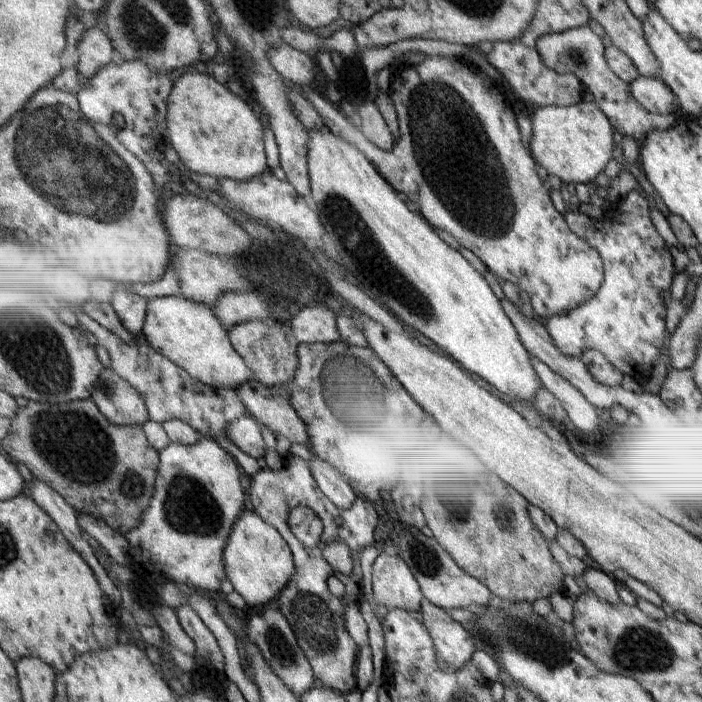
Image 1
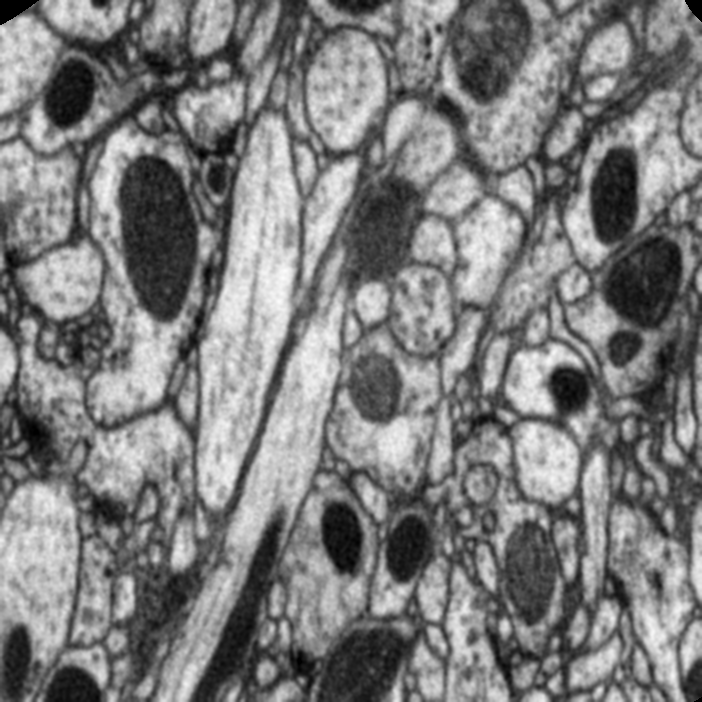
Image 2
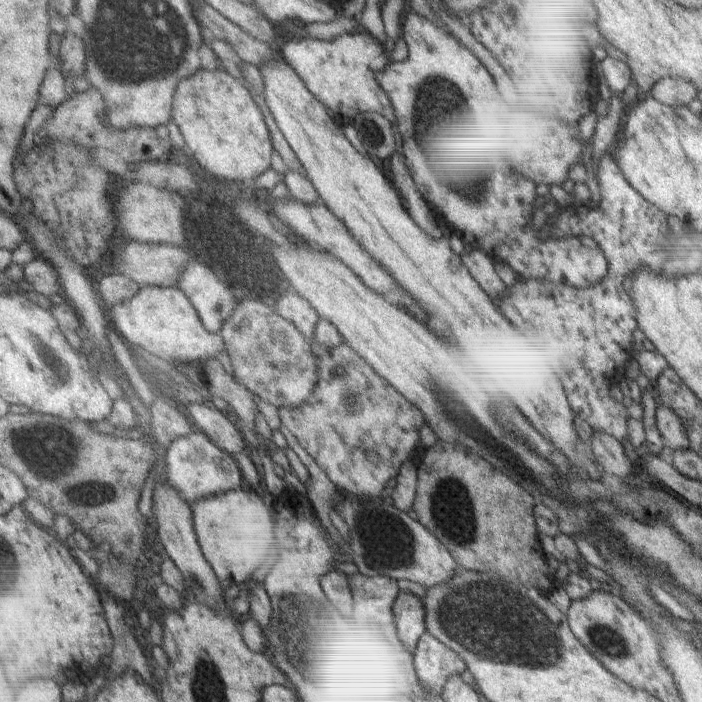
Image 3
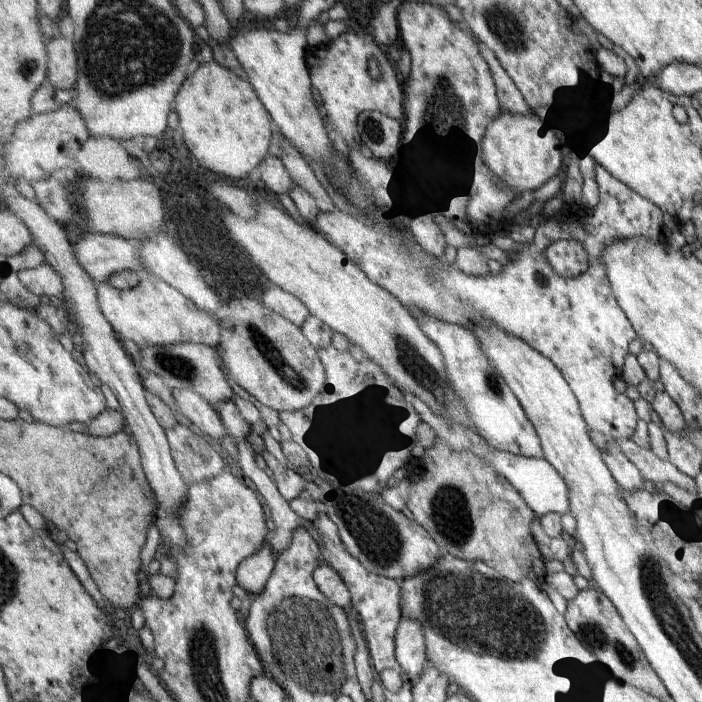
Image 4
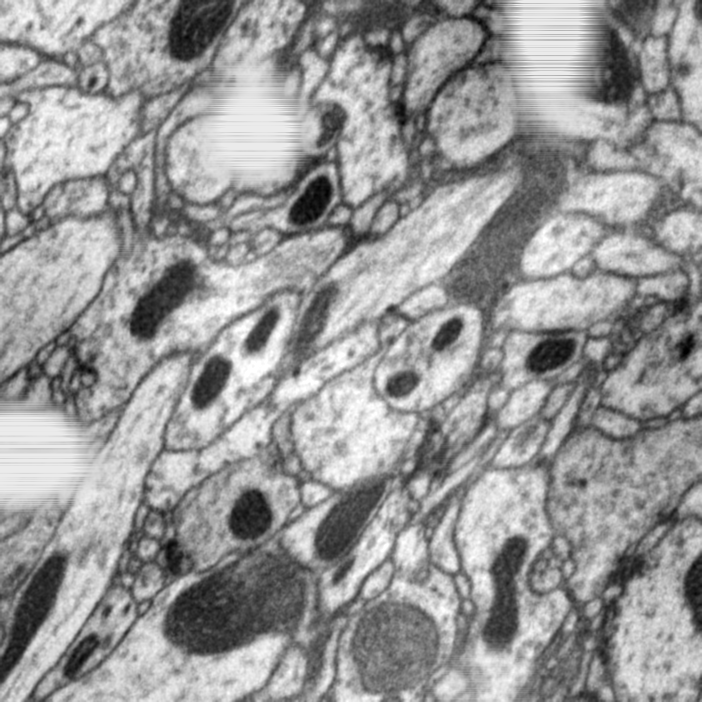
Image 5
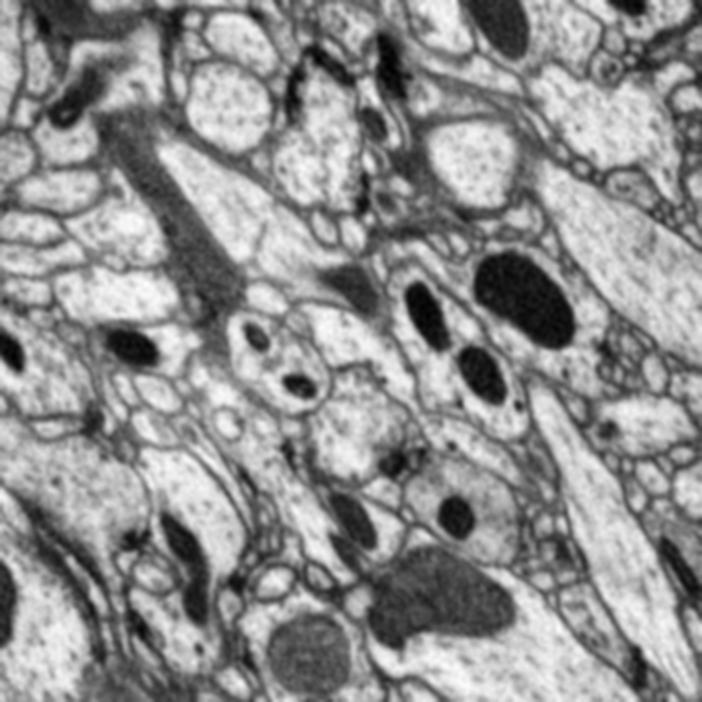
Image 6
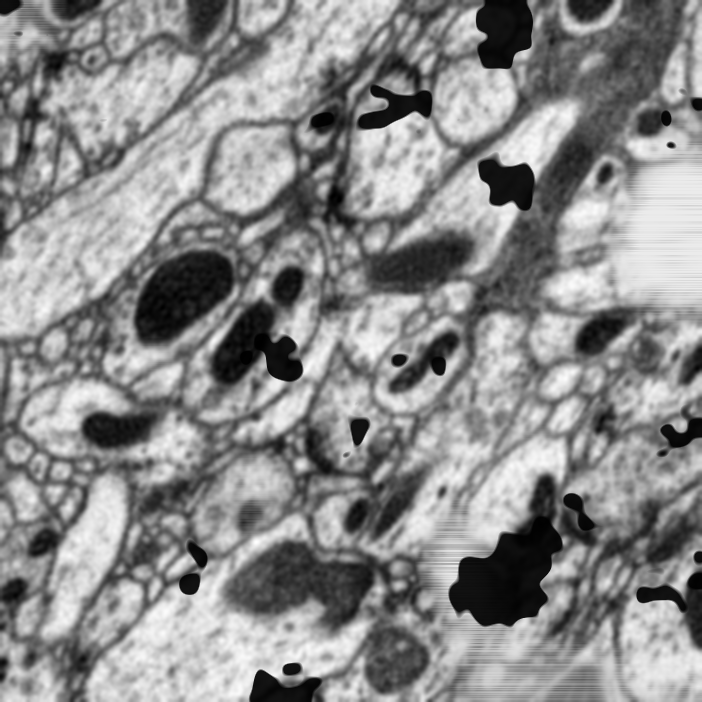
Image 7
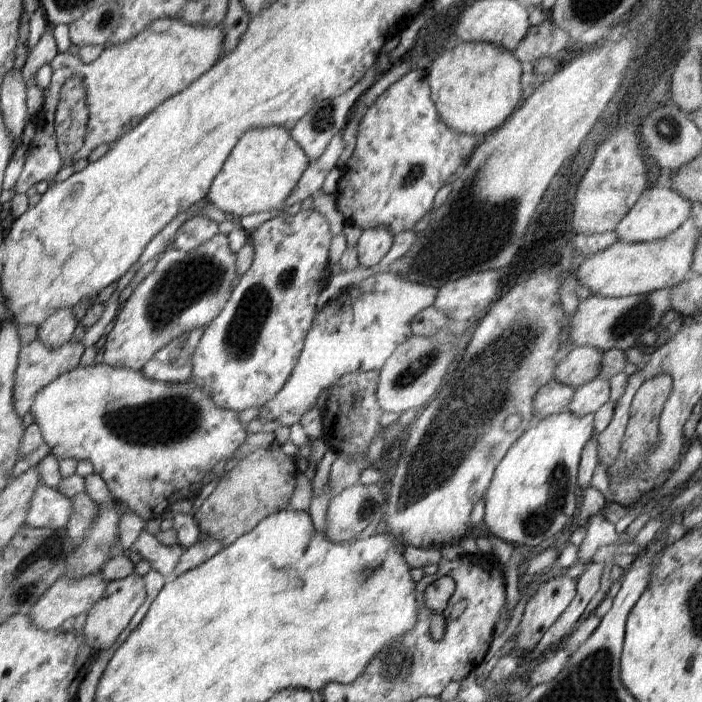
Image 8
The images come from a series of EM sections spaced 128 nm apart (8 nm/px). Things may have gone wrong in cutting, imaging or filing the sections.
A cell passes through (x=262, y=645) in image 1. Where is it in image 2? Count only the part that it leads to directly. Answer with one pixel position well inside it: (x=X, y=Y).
(x=565, y=533)

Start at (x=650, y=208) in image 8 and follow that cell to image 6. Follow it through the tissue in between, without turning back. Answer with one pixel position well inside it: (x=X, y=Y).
(x=20, y=225)

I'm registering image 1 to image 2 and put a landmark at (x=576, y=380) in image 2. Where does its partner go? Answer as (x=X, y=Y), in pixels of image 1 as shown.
(x=174, y=494)

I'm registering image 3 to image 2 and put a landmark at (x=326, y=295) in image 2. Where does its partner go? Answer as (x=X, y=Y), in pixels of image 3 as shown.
(x=342, y=291)

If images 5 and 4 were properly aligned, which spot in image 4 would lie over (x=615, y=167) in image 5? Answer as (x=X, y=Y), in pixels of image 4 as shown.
(x=86, y=167)

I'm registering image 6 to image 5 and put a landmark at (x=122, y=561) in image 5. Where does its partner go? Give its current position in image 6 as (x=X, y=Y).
(x=579, y=561)

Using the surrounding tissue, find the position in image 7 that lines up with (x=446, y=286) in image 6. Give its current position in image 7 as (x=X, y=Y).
(x=255, y=286)

